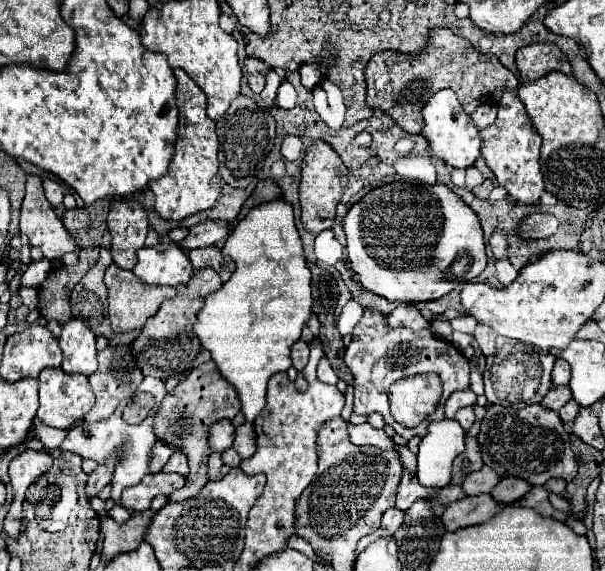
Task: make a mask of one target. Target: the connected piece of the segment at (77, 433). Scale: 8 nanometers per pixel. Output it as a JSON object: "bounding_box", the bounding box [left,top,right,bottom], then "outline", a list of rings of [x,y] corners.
{"bounding_box":[61,402,157,504],"outline":[[[121,402],[109,418],[93,422],[93,424],[91,422],[77,424],[75,428],[71,428],[67,432],[65,440],[61,442],[61,450],[69,450],[69,452],[79,454],[81,458],[91,458],[91,460],[97,460],[97,462],[103,462],[107,458],[107,454],[111,454],[115,450],[125,452],[125,458],[115,464],[115,474],[113,474],[113,480],[111,480],[111,498],[115,500],[115,504],[121,502],[121,492],[125,488],[139,484],[141,478],[145,474],[149,474],[149,468],[147,468],[147,464],[151,460],[149,452],[151,452],[151,446],[157,442],[157,438],[153,434],[153,418],[146,419],[137,426],[129,426],[121,416],[123,408],[125,408],[125,404]]]}

